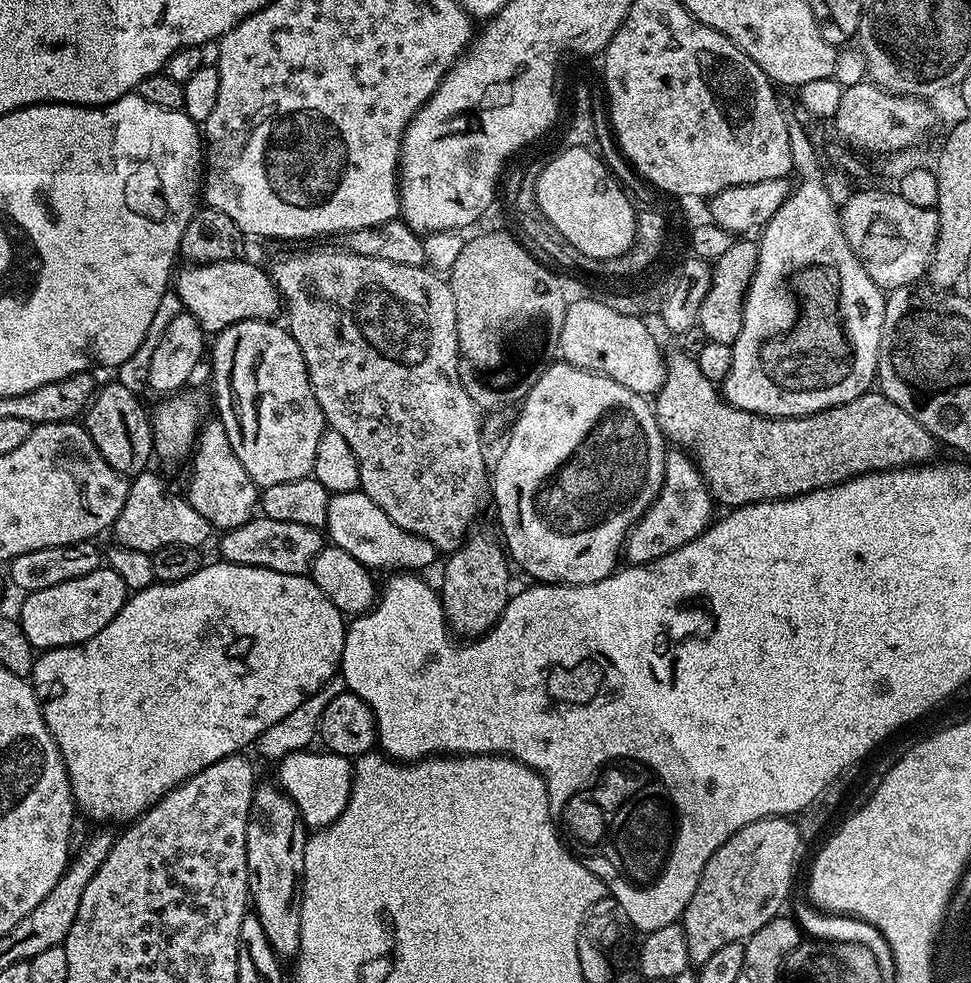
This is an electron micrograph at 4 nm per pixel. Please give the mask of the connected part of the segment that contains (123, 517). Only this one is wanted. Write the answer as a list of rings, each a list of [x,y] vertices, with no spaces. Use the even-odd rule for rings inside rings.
[[[145,470],[131,477],[126,506],[122,506],[122,514],[118,514],[114,525],[115,543],[149,554],[157,552],[162,546],[204,546],[208,535],[213,535],[212,523],[202,518],[202,514],[198,514],[198,510],[194,510],[183,495],[167,492],[159,474],[152,471]]]

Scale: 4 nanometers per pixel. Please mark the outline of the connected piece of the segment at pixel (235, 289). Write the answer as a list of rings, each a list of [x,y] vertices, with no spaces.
[[[241,258],[209,264],[188,262],[175,273],[174,292],[176,288],[177,298],[184,303],[183,311],[195,317],[205,333],[221,332],[243,320],[272,320],[275,312],[281,311],[282,302],[269,273],[246,261]]]

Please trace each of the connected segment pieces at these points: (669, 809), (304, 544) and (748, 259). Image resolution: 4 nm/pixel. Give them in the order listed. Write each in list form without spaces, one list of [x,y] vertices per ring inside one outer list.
[[[608,756],[608,760],[600,760],[600,764],[596,764],[595,770],[592,771],[592,776],[583,780],[580,788],[576,788],[576,792],[572,792],[572,796],[564,800],[560,808],[550,808],[550,814],[560,839],[564,841],[564,847],[578,862],[582,862],[582,866],[586,866],[586,870],[592,872],[592,860],[604,860],[604,864],[612,868],[614,878],[624,880],[628,888],[637,888],[639,892],[648,892],[648,888],[656,888],[656,884],[664,880],[664,872],[668,872],[668,864],[672,864],[672,852],[676,852],[676,840],[680,840],[680,804],[676,804],[676,796],[672,796],[672,788],[668,788],[668,780],[660,776],[660,768],[648,764],[648,760],[640,760],[640,756]]]
[[[263,514],[253,515],[242,526],[227,529],[220,540],[221,561],[255,568],[269,568],[282,574],[299,576],[312,567],[312,559],[325,547],[321,529],[302,526],[296,522],[278,522]]]
[[[736,238],[733,239],[730,250],[726,250],[726,254],[714,261],[698,317],[698,324],[705,331],[708,341],[713,340],[731,346],[738,338],[738,330],[742,330],[744,299],[754,278],[759,253],[760,245],[755,239]]]

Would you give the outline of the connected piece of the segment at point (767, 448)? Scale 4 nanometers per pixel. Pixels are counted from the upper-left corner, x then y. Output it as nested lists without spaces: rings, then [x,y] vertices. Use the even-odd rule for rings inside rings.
[[[681,359],[674,361],[673,364],[671,361],[667,365],[668,378],[664,382],[664,388],[654,400],[654,411],[660,422],[660,431],[669,441],[680,440],[686,444],[692,444],[700,458],[700,460],[698,459],[698,467],[703,472],[708,487],[712,489],[713,497],[717,501],[722,500],[728,504],[729,509],[738,508],[745,504],[763,504],[766,500],[786,500],[789,496],[802,496],[806,492],[817,492],[820,488],[831,488],[834,484],[841,484],[844,480],[852,480],[855,476],[864,476],[868,472],[890,472],[909,466],[924,466],[931,461],[928,459],[935,454],[936,448],[938,449],[936,437],[930,435],[918,422],[914,422],[914,418],[910,418],[910,414],[906,414],[906,410],[902,410],[902,406],[894,406],[894,402],[890,402],[890,398],[886,398],[884,393],[879,390],[863,392],[861,396],[846,404],[839,404],[838,407],[829,408],[826,412],[815,412],[812,416],[797,416],[790,420],[769,418],[732,407],[731,404],[722,399],[717,385],[708,381],[698,370],[695,359]]]

